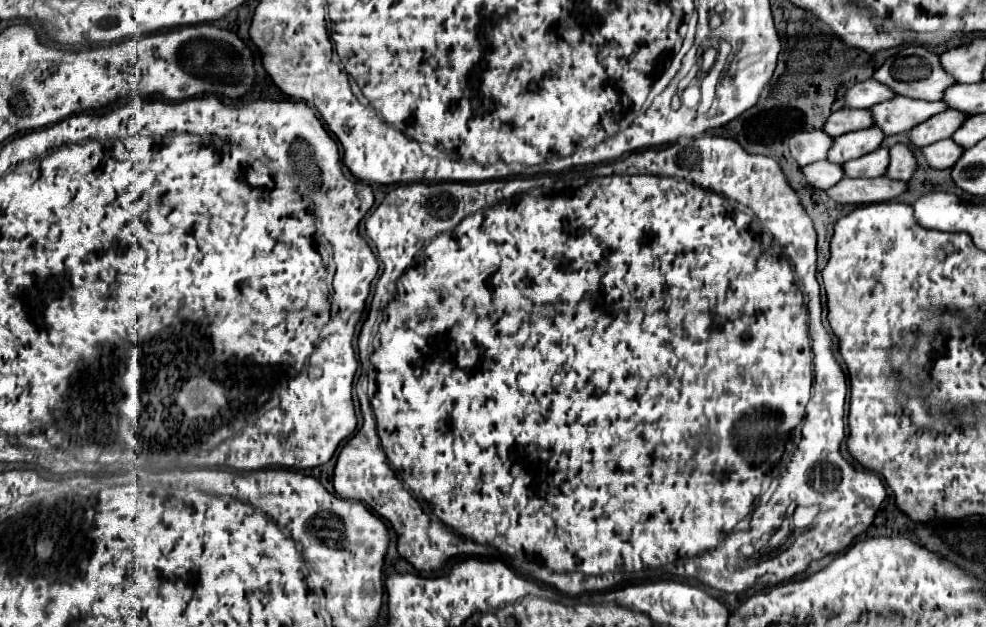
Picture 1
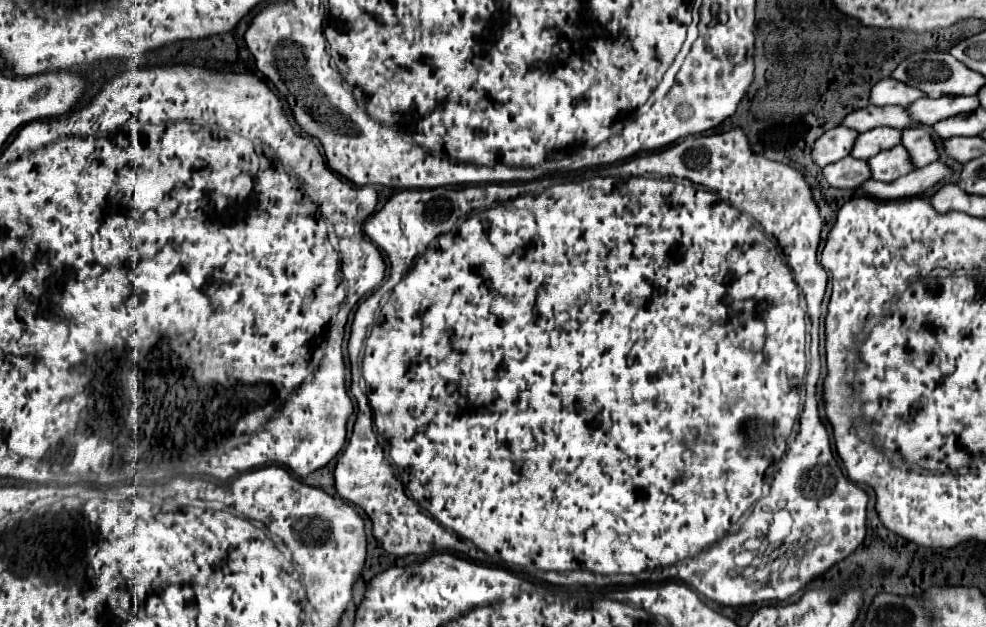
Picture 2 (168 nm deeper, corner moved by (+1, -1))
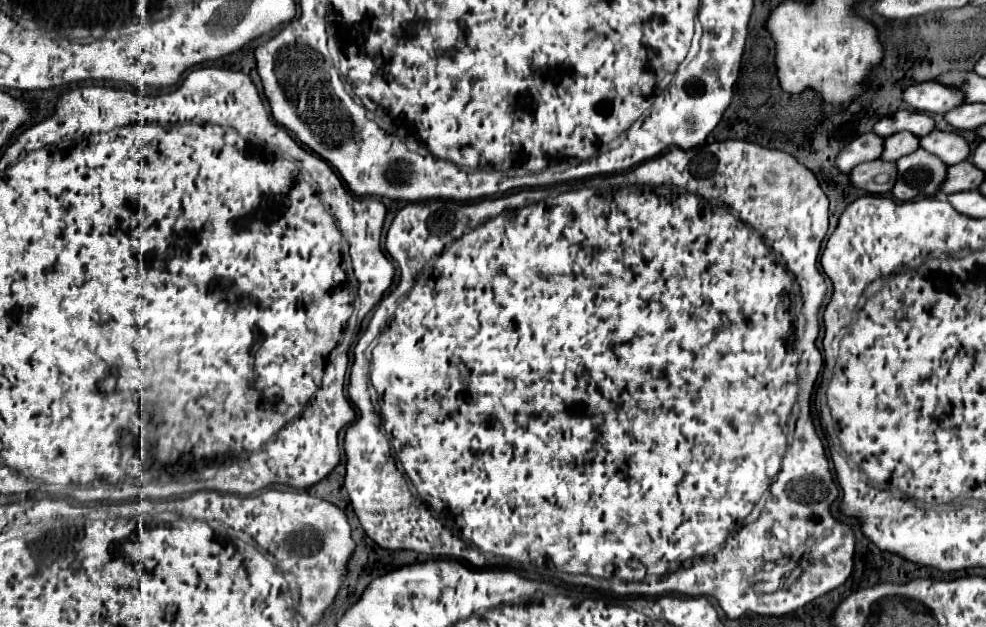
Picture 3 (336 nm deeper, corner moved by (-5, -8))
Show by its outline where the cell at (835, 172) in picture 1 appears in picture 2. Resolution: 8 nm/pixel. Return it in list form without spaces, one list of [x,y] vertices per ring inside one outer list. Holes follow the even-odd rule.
[[[846,156],[830,166],[822,168],[822,174],[826,182],[832,188],[858,188],[862,182],[870,178],[870,170],[864,160],[856,160],[852,156]]]

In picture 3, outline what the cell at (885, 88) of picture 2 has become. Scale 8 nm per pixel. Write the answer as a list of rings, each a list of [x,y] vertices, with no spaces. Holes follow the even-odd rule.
[[[932,81],[908,87],[904,91],[904,101],[918,111],[948,113],[948,109],[964,103],[964,93],[960,93],[960,89],[952,89],[950,85],[938,85]]]

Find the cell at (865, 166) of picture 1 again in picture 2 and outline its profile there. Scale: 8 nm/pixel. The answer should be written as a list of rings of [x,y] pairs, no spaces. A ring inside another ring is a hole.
[[[900,144],[872,156],[868,160],[868,166],[870,166],[872,178],[882,180],[882,182],[892,182],[892,180],[896,180],[896,178],[900,178],[912,170],[910,158],[906,156],[904,146],[900,146]]]

